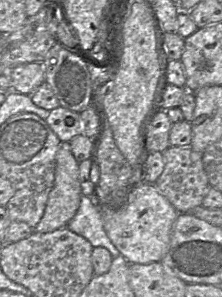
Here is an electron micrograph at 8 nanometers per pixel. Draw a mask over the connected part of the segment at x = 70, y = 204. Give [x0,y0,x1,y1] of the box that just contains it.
[33,142,82,233]

